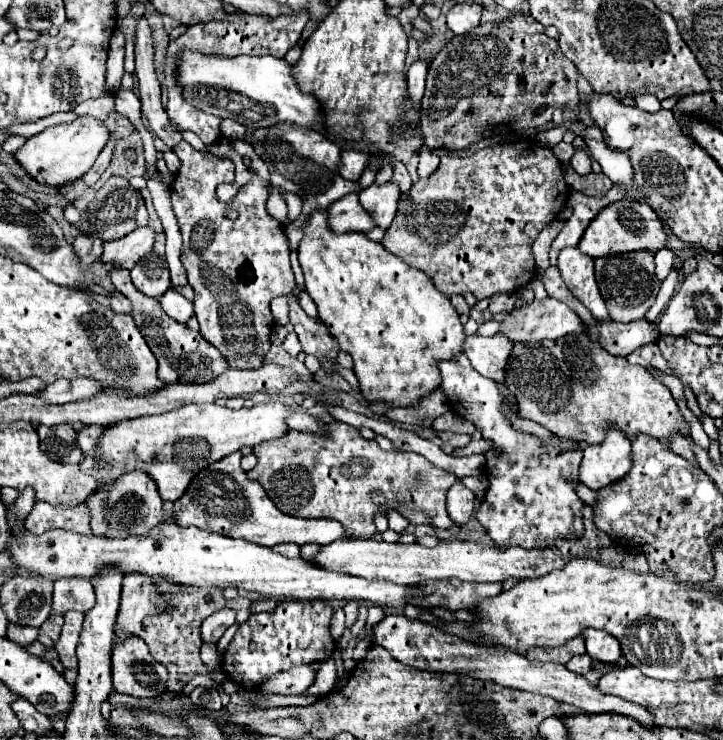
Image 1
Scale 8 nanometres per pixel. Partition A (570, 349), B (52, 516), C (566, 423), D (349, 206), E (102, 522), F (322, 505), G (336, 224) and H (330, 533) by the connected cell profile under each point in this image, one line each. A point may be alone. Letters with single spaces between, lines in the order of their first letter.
A C
B
D G
E
F
H

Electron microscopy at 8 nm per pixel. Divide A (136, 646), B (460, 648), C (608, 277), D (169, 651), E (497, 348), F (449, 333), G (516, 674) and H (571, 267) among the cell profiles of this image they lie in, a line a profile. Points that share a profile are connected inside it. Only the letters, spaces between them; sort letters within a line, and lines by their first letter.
A
B G
C
D
E
F
H

